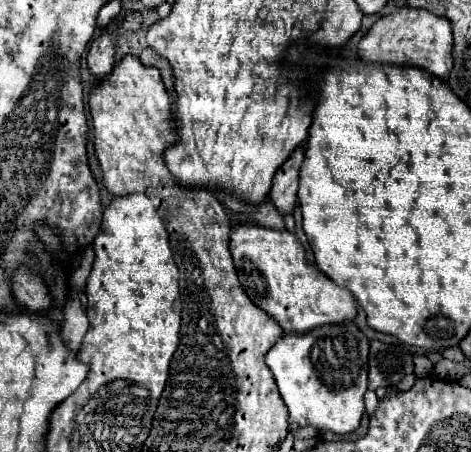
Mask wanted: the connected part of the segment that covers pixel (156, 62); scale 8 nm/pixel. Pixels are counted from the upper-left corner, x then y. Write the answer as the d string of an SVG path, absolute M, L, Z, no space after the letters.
M152 48L142 50L140 60L142 60L146 66L156 66L156 68L160 70L160 74L162 74L162 80L164 80L166 88L172 92L172 74L170 74L170 64L168 64L162 56L158 56Z

